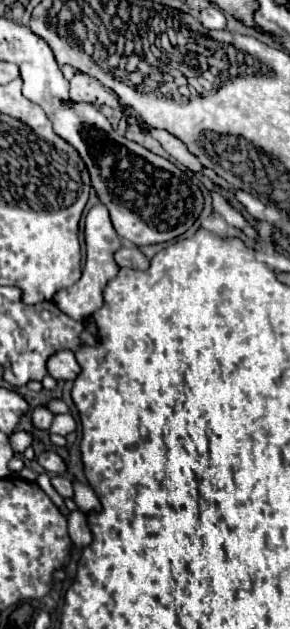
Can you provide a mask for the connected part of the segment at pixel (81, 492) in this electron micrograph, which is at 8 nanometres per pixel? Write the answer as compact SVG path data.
M74 481L74 503L78 505L80 511L84 511L86 515L92 511L102 511L100 499L96 497L96 493L92 491L92 487Z

